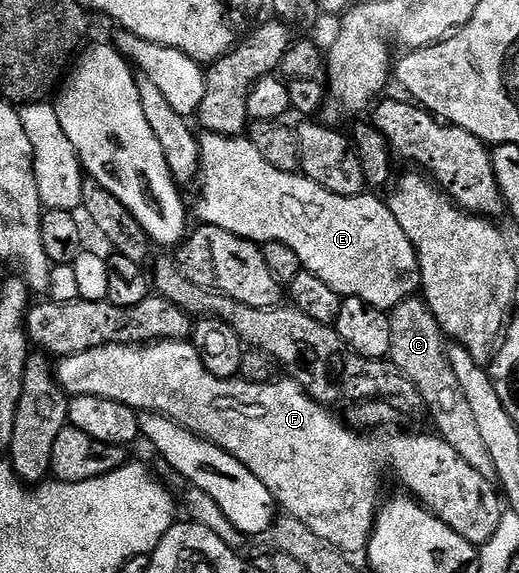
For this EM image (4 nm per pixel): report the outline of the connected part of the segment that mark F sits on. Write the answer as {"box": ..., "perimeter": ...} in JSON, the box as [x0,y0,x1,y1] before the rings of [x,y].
{"box":[54,340,502,555],"perimeter":[[[187,340],[153,341],[147,345],[103,345],[102,347],[94,347],[90,351],[82,351],[78,355],[59,358],[54,372],[56,384],[68,394],[69,398],[74,398],[78,395],[98,395],[98,399],[114,399],[114,403],[122,403],[140,413],[161,413],[163,417],[168,417],[172,421],[179,423],[183,429],[189,429],[191,433],[198,434],[212,445],[222,447],[222,451],[234,455],[234,459],[238,459],[238,463],[242,463],[242,467],[246,467],[246,471],[250,471],[250,475],[256,476],[266,486],[270,491],[270,495],[275,499],[277,506],[287,516],[298,519],[298,523],[306,523],[306,527],[310,527],[310,531],[314,531],[314,535],[318,535],[318,539],[330,543],[345,555],[353,555],[352,553],[363,554],[367,550],[368,540],[372,537],[372,528],[376,525],[376,515],[382,504],[380,488],[384,485],[384,476],[387,473],[393,473],[408,488],[405,490],[411,496],[415,497],[424,508],[430,510],[435,517],[442,519],[442,523],[446,523],[446,527],[450,527],[455,533],[462,535],[462,539],[466,539],[471,545],[479,547],[486,544],[490,539],[490,535],[494,535],[494,530],[498,528],[498,519],[502,512],[502,497],[498,492],[497,486],[493,482],[482,479],[482,475],[478,475],[478,471],[474,471],[474,467],[470,467],[470,463],[466,463],[466,459],[462,459],[462,455],[458,455],[458,451],[454,451],[454,447],[450,447],[450,443],[446,443],[438,435],[433,435],[431,432],[429,432],[430,434],[403,433],[402,430],[396,429],[397,427],[381,427],[373,429],[371,432],[357,431],[355,428],[345,424],[341,418],[340,422],[332,414],[335,412],[331,408],[325,407],[319,401],[314,400],[298,382],[291,379],[283,379],[284,381],[273,379],[266,383],[250,383],[243,379],[218,379],[214,375],[210,375],[210,371],[206,371],[198,351]]]}

